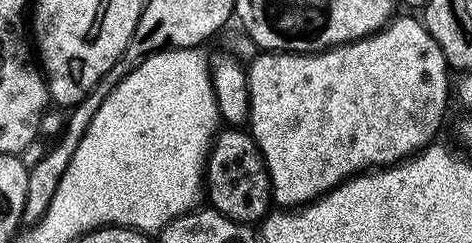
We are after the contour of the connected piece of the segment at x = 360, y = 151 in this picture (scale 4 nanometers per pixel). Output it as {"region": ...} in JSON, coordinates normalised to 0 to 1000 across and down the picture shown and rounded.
{"region":[[[835,70],[816,95],[792,140],[780,140],[750,173],[731,173],[725,189],[706,189],[699,206],[680,206],[672,222],[608,222],[602,214],[553,214],[536,259],[525,259],[528,309],[528,494],[523,531],[536,556],[540,593],[553,613],[553,638],[561,663],[561,687],[574,741],[578,778],[578,831],[595,844],[595,856],[636,856],[653,848],[672,815],[697,794],[725,749],[739,745],[750,716],[780,708],[792,691],[814,691],[858,654],[900,613],[919,580],[926,531],[943,486],[943,449],[951,436],[951,387],[956,403],[956,292],[939,210],[930,181],[922,181],[913,132],[892,91],[890,70],[875,74]]]}

